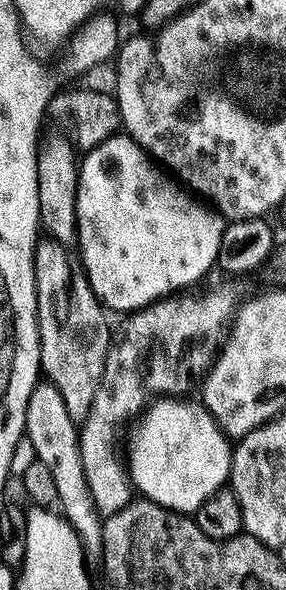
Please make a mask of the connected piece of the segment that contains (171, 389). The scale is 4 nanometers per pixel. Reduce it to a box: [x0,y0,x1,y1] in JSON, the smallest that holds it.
[77,288,239,517]

